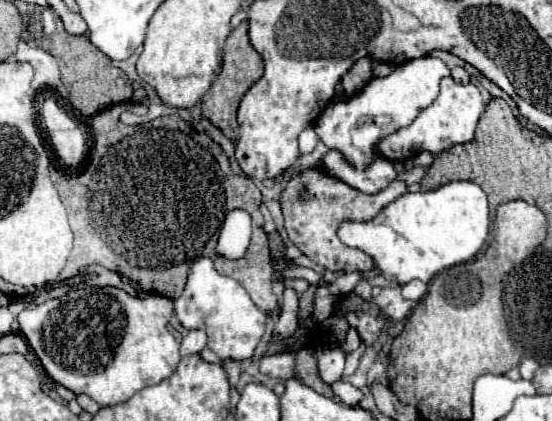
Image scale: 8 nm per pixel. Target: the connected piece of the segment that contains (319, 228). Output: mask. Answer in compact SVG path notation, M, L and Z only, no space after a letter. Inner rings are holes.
M313 165L297 175L291 177L287 187L281 191L281 211L285 215L285 229L291 239L291 243L305 253L309 259L315 263L323 265L329 271L341 271L341 273L351 273L351 271L369 271L373 269L371 257L367 257L359 249L347 249L339 237L337 237L337 227L345 219L357 219L357 221L369 221L375 217L385 205L389 205L393 199L401 197L407 193L407 185L401 179L395 179L389 183L385 189L381 189L375 195L361 193L353 189L351 185L343 183L341 179L329 175L323 167ZM299 191L307 191L307 199L299 199Z

